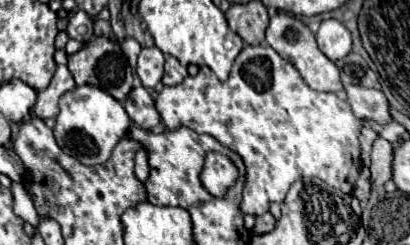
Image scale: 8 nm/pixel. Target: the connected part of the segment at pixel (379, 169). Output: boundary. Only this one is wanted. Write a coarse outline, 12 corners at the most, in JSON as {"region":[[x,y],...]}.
{"region":[[377,138],[371,150],[373,188],[391,180],[393,146]]}

